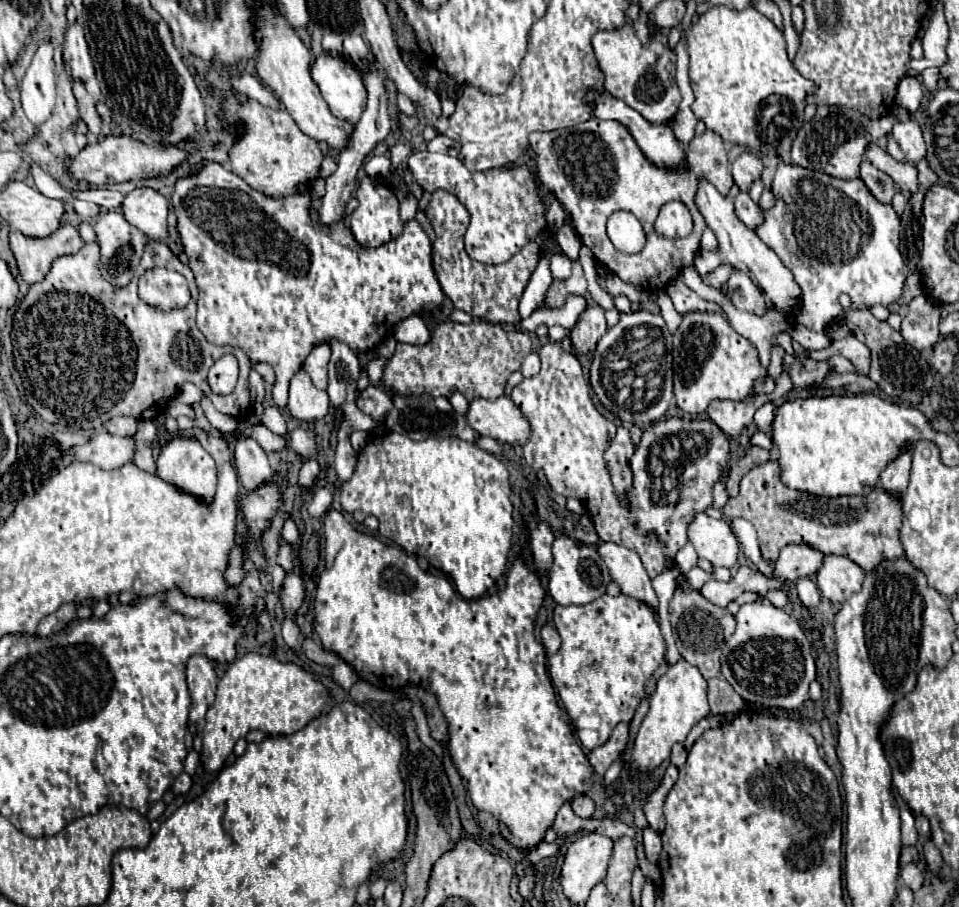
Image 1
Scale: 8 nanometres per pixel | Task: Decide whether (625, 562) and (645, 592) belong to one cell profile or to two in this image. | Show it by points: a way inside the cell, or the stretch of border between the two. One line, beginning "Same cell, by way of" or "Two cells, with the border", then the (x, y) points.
Same cell, by way of (633, 580)

